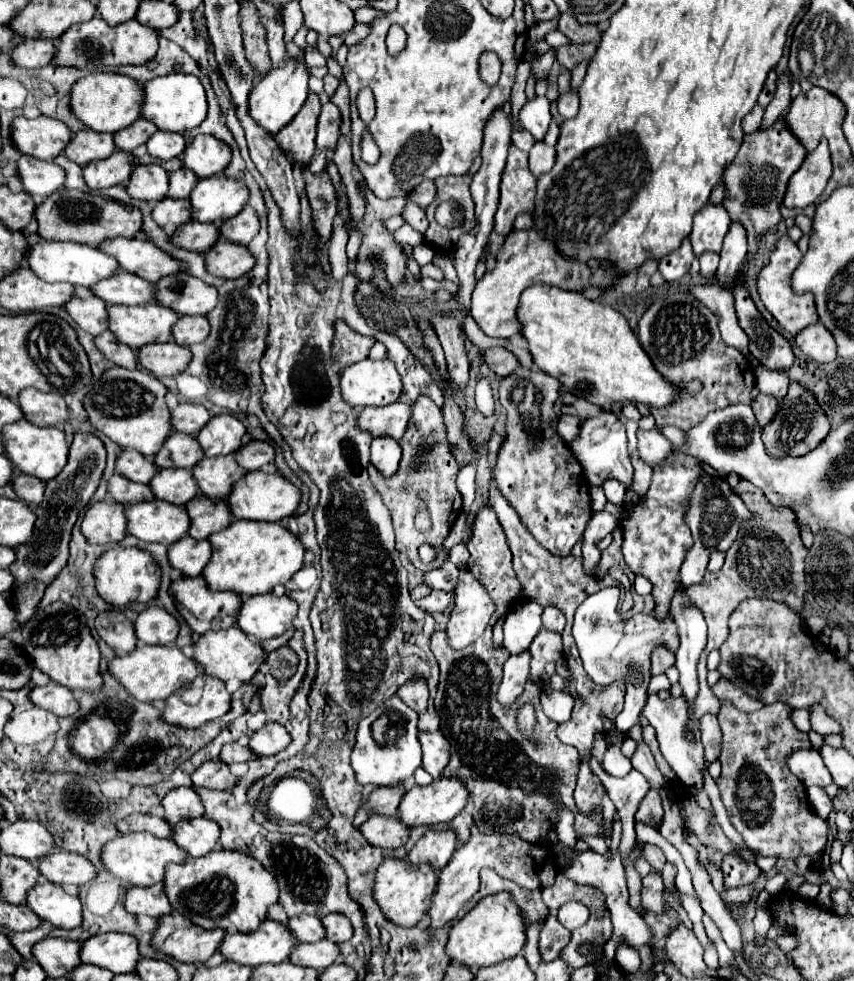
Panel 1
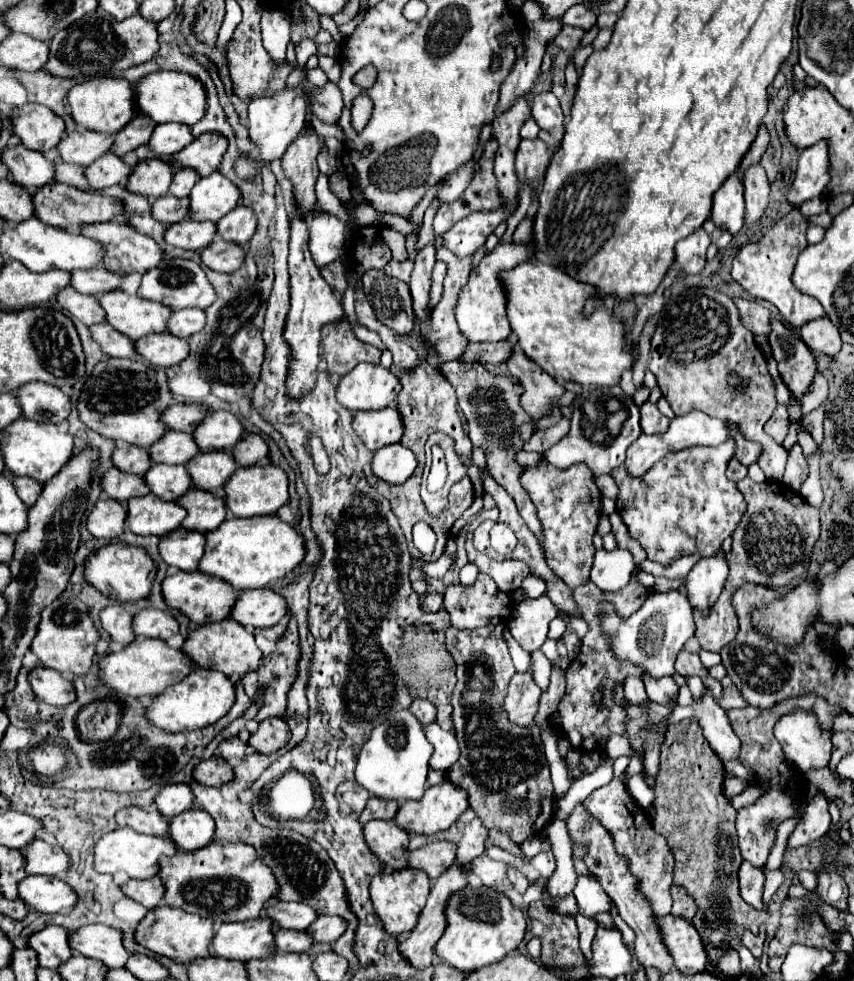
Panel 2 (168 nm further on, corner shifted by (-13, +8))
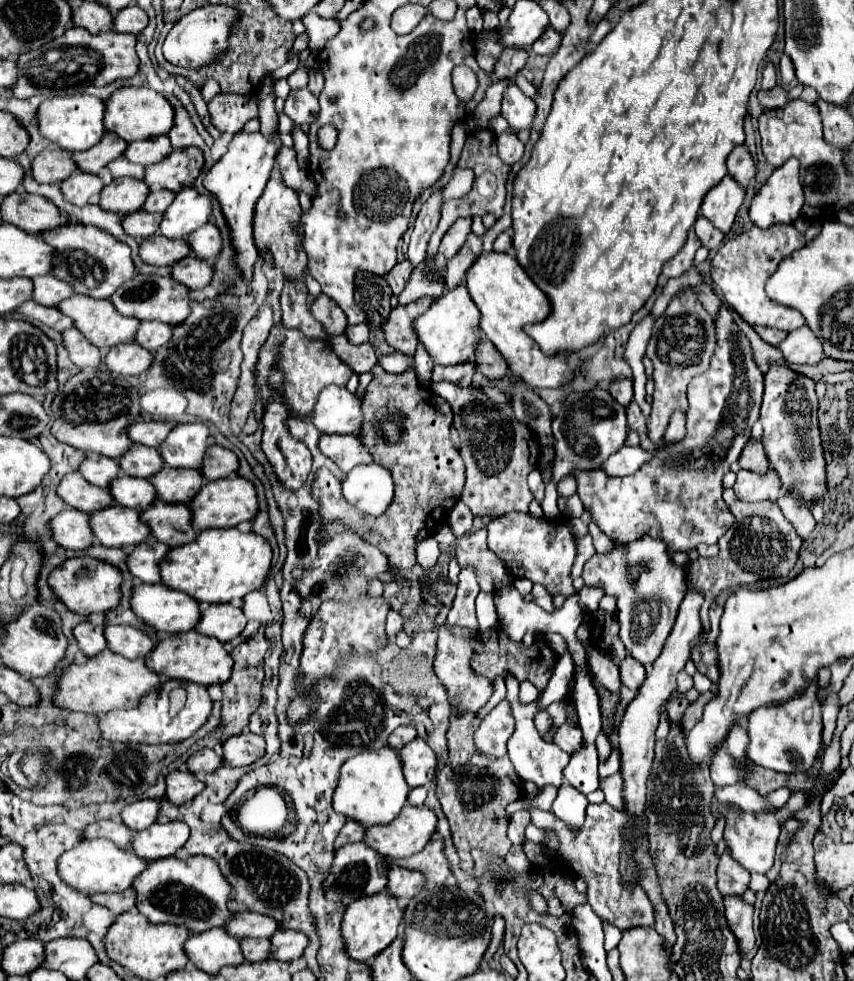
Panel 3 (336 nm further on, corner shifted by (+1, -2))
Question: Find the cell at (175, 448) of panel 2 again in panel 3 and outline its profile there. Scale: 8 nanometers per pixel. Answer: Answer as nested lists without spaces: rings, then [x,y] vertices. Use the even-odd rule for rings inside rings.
[[[134,444],[122,458],[120,458],[120,468],[128,476],[138,476],[138,478],[150,478],[154,472],[160,472],[162,468],[162,458],[158,456],[156,448],[148,448],[142,444]]]

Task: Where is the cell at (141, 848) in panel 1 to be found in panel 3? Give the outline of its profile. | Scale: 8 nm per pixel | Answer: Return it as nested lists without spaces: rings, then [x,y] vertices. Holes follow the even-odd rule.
[[[96,838],[96,840],[82,840],[78,848],[72,848],[64,852],[58,860],[60,876],[66,884],[80,892],[124,892],[126,888],[132,886],[136,876],[148,868],[148,862],[142,860],[140,856],[134,856],[130,850],[118,848],[114,842],[106,838]]]

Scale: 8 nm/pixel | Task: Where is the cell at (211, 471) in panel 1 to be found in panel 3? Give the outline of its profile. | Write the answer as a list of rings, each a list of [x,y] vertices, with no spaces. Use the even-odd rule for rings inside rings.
[[[162,468],[158,474],[148,478],[160,500],[164,502],[180,502],[180,504],[188,504],[190,498],[194,498],[194,494],[198,494],[198,490],[202,488],[204,476],[200,468]]]

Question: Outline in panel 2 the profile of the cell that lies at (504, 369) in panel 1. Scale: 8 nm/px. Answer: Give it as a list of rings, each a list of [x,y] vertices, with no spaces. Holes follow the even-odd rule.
[[[504,340],[494,342],[494,344],[492,342],[478,342],[478,344],[468,344],[458,360],[464,364],[472,364],[472,362],[502,364],[510,354],[512,354],[512,346]]]

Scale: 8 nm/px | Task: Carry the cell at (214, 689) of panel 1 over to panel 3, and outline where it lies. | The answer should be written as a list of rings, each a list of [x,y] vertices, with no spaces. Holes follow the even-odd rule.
[[[168,680],[160,686],[160,690],[152,692],[142,700],[142,704],[134,710],[112,710],[100,718],[100,730],[106,740],[112,742],[136,742],[136,744],[172,744],[190,738],[196,730],[200,730],[212,712],[212,698],[208,696],[206,686],[190,684],[180,680]],[[174,688],[186,690],[186,704],[178,712],[170,712],[168,708],[168,692]]]

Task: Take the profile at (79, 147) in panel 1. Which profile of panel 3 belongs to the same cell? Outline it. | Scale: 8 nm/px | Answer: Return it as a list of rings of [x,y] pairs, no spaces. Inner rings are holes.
[[[52,146],[42,150],[34,160],[32,160],[32,176],[38,182],[62,182],[68,176],[78,172],[78,164],[74,164],[72,152],[66,152],[64,148]]]

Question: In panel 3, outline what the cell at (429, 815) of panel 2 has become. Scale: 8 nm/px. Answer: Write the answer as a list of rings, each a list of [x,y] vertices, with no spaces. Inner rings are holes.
[[[404,804],[392,824],[368,828],[364,842],[384,858],[408,858],[430,842],[436,824],[438,818],[430,808]]]

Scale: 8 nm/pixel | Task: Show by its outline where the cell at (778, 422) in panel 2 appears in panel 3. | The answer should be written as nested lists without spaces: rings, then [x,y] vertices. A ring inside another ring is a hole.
[[[750,438],[748,444],[746,444],[746,448],[740,454],[738,464],[740,464],[740,468],[746,468],[746,470],[752,470],[752,472],[764,474],[768,470],[770,462],[766,460],[766,452],[762,448],[762,440]]]

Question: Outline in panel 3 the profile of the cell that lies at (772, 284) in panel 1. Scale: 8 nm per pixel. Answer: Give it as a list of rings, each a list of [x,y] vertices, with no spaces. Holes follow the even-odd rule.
[[[774,224],[770,228],[752,228],[746,230],[730,240],[726,240],[716,256],[712,258],[712,280],[716,284],[716,290],[722,290],[724,300],[730,308],[734,308],[742,320],[746,320],[750,326],[768,326],[778,328],[784,332],[792,332],[804,324],[804,316],[794,310],[786,308],[766,296],[764,284],[766,278],[778,268],[778,264],[790,256],[794,250],[802,248],[806,244],[804,236],[794,228],[794,224]]]

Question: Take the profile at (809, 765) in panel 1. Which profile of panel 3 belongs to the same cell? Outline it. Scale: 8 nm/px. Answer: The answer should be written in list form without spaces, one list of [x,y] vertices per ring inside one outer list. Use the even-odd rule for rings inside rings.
[[[818,676],[814,678],[814,684],[806,688],[806,694],[802,694],[802,698],[790,700],[790,704],[758,708],[750,714],[748,758],[754,764],[784,774],[806,772],[812,768],[818,750],[822,746],[822,704],[816,698],[816,690],[818,690]]]

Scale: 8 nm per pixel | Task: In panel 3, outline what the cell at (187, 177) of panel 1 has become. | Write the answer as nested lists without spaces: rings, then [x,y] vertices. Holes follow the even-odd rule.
[[[154,188],[154,190],[148,194],[144,208],[146,208],[148,212],[166,212],[166,208],[172,204],[174,196],[176,196],[176,194],[170,192],[170,190]]]

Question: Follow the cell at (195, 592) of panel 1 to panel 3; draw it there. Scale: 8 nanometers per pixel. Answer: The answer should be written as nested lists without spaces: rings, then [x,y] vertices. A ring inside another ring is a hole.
[[[138,584],[134,588],[132,608],[146,624],[170,634],[194,630],[198,616],[202,616],[200,604],[192,596],[164,584]]]

